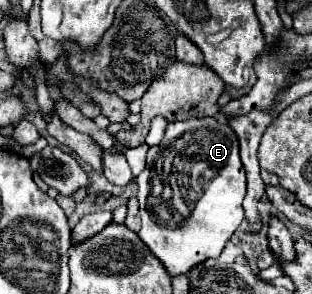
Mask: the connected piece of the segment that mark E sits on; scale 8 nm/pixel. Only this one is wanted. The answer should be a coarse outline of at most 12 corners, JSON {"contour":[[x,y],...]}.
{"contour":[[221,119],[169,123],[137,177],[171,277],[219,257],[245,171]]}

